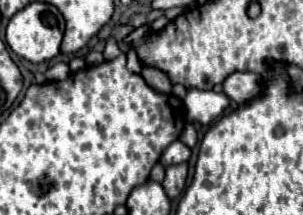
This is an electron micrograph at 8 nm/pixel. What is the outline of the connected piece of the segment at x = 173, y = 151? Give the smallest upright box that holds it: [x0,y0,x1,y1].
[160,141,190,167]

